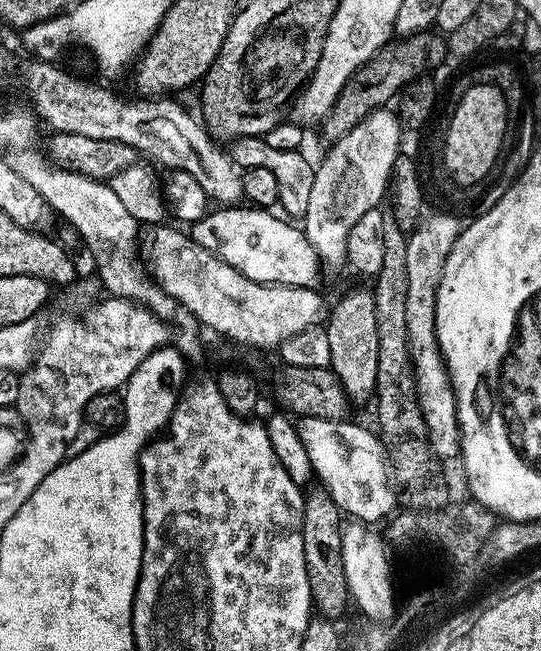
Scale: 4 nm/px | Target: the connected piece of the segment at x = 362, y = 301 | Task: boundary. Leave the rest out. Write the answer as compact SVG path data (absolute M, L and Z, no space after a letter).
M352 288L326 316L326 331L330 338L330 367L342 390L353 405L373 399L378 378L378 321L374 315L374 298L365 288Z

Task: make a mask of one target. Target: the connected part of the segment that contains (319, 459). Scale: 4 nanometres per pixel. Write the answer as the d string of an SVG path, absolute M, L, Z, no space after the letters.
M313 416L299 417L302 446L306 446L306 454L310 454L315 479L328 489L330 498L334 498L341 513L353 521L376 526L379 520L387 521L398 508L398 496L390 479L388 453L371 427L363 428L350 421L348 418L327 420Z

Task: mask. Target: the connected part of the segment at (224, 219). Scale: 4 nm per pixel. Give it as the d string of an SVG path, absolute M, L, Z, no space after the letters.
M220 206L209 216L204 216L190 231L190 238L198 246L213 252L220 260L225 260L234 270L246 274L259 284L288 284L292 288L316 288L319 285L322 265L314 246L304 237L303 231L295 223L255 206Z

